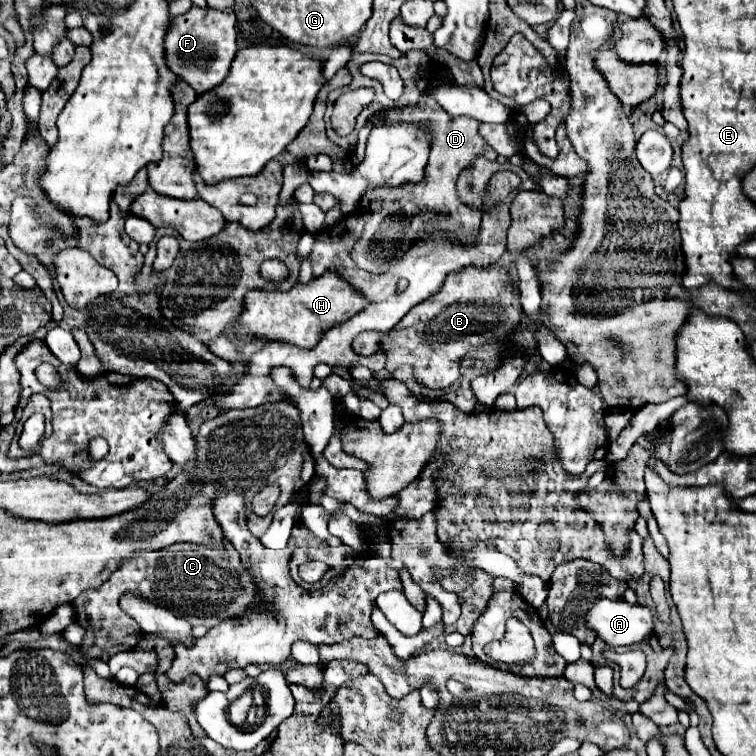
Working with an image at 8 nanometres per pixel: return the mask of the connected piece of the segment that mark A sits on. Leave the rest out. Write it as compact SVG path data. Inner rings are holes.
M596 599L584 615L586 627L606 645L632 645L652 635L652 611L642 605L630 605L622 599Z

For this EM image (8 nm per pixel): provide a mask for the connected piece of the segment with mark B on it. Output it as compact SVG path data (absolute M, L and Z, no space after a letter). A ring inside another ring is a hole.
M466 267L446 275L444 285L436 295L420 303L424 315L420 323L408 323L404 317L390 333L360 333L352 347L358 355L374 355L382 351L386 355L386 369L396 371L400 365L410 365L414 381L430 391L442 391L450 387L460 375L460 359L472 349L484 345L484 341L502 341L512 327L518 325L522 307L518 297L518 285L506 269L480 271Z

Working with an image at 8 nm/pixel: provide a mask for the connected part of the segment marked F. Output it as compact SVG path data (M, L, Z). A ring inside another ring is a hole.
M192 7L188 13L172 19L164 37L164 55L168 69L188 83L198 95L220 85L234 61L236 47L236 15L212 7Z

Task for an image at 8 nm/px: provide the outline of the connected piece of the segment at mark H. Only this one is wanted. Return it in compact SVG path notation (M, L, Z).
M326 273L320 279L312 279L310 285L300 285L288 293L266 293L266 291L248 291L242 299L242 313L238 325L234 327L236 339L242 343L254 341L280 341L290 343L302 349L312 349L324 331L336 323L344 323L348 317L356 315L368 301L350 287L344 279L334 273Z

